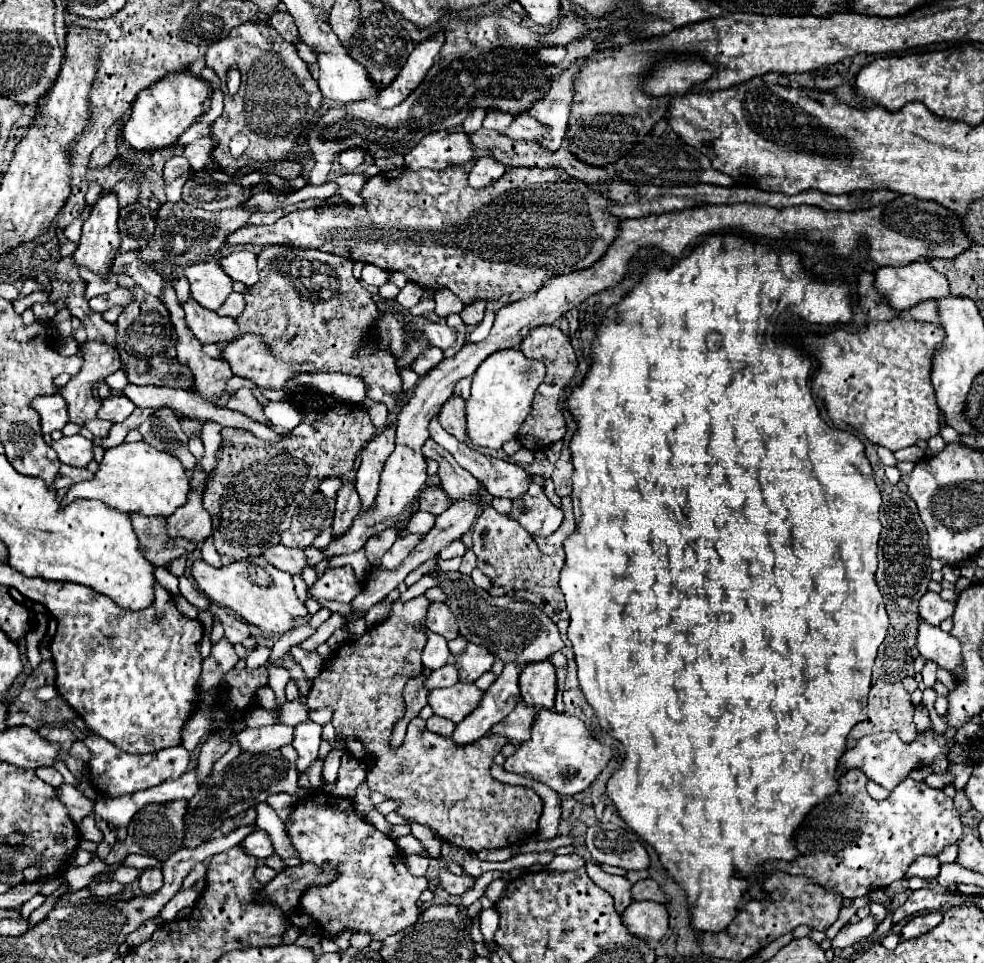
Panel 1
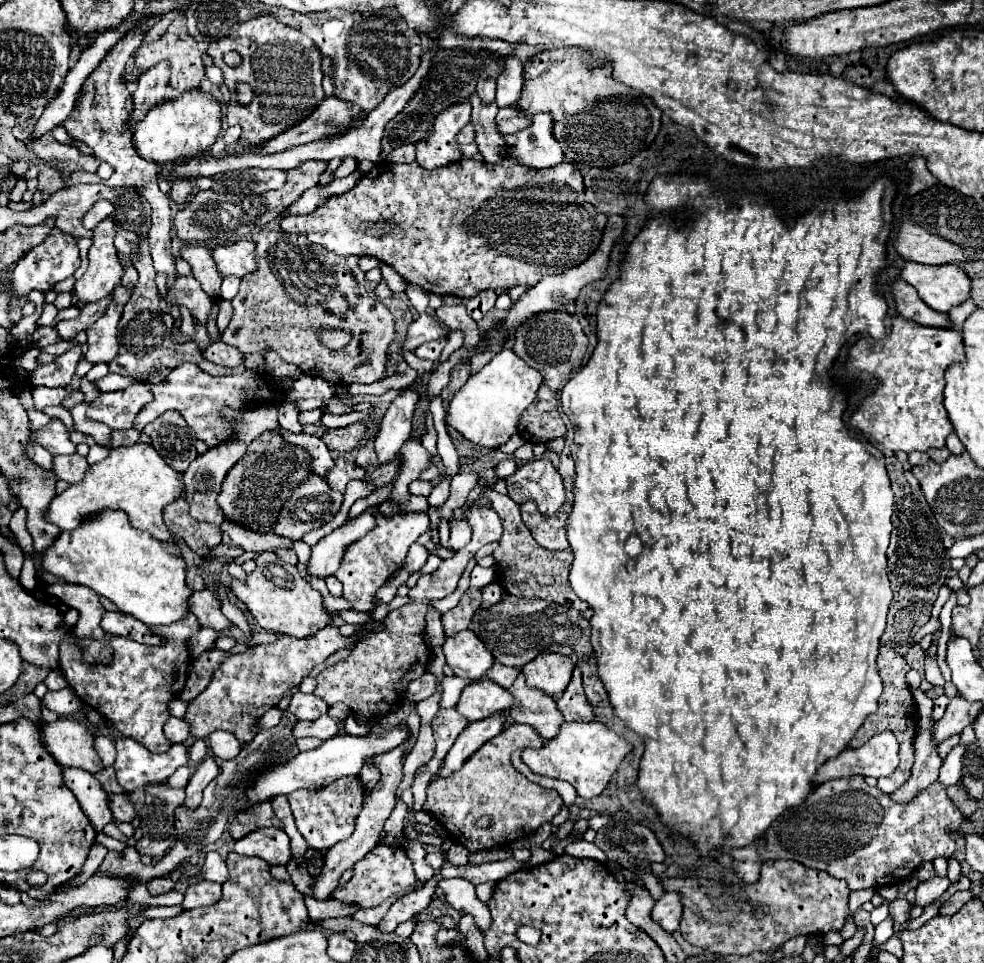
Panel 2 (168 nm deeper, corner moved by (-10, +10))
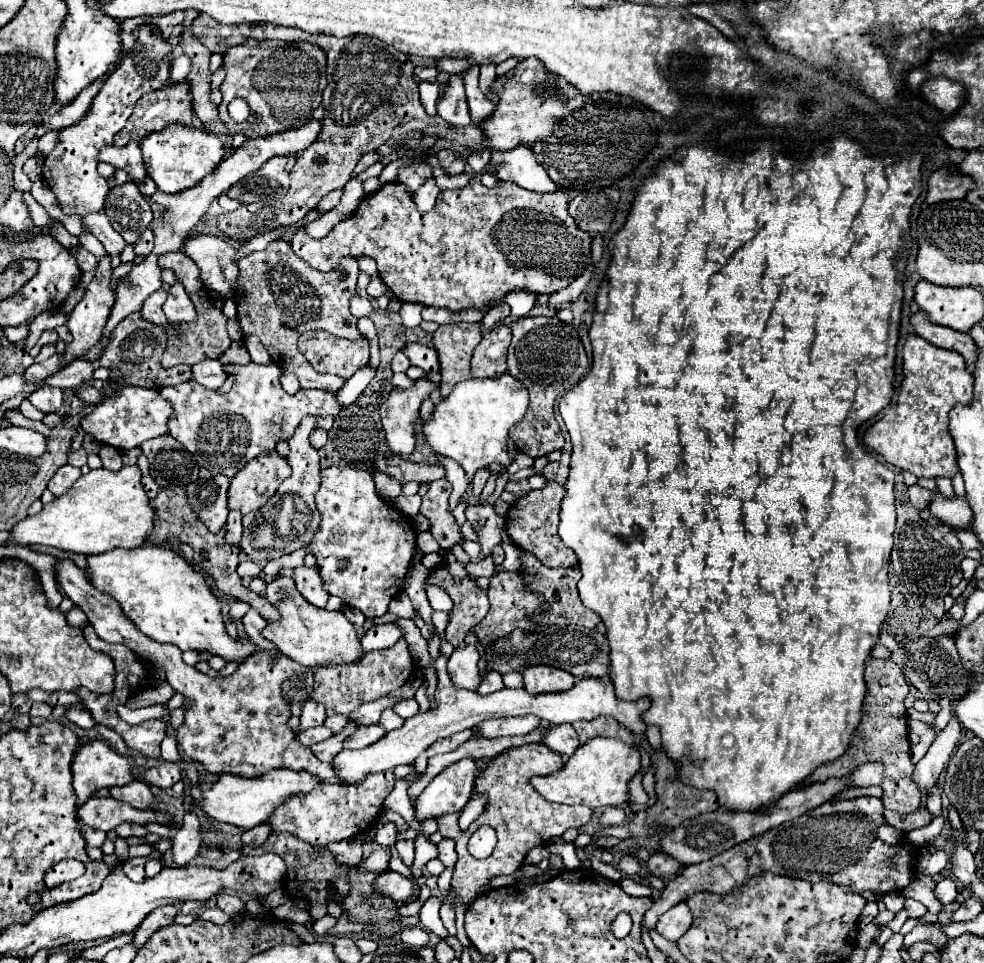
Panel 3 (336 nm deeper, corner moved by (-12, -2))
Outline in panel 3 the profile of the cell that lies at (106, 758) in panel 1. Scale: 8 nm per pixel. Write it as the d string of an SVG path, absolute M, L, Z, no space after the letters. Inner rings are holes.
M158 762L158 766L144 770L144 780L158 788L172 788L180 778L182 778L180 766L170 762Z

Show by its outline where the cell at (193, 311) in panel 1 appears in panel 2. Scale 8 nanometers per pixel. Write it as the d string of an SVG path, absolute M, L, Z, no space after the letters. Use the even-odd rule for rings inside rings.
M178 276L176 284L168 290L166 300L170 304L184 304L194 314L198 324L202 324L202 326L206 326L210 308L214 306L214 300L210 296L206 296L206 292L198 284L198 280L194 280L194 276L186 276L186 278Z

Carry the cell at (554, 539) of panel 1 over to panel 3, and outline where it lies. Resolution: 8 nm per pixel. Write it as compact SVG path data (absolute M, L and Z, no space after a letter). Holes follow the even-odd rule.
M550 480L544 488L532 490L528 492L528 496L518 498L506 514L506 530L510 540L518 548L532 552L548 568L572 568L578 564L576 554L568 546L564 546L564 542L558 536L558 512L562 498L564 498L564 486Z

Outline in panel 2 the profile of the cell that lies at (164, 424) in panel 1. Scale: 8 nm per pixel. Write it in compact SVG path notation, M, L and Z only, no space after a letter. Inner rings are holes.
M164 412L158 420L146 424L144 432L150 436L154 448L164 456L164 460L178 472L184 472L198 456L194 448L196 434L186 420L182 420L180 412Z

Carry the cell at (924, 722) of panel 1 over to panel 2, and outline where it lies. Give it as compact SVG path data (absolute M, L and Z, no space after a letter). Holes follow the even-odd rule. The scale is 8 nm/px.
M914 690L914 702L918 708L918 736L916 736L916 762L912 766L912 776L910 780L898 788L894 794L890 794L892 800L896 802L908 802L914 798L914 794L926 786L930 786L934 780L938 780L938 768L942 764L942 758L938 754L938 744L934 744L934 736L932 736L932 728L934 728L934 720L932 720L932 698L928 698L922 690Z

